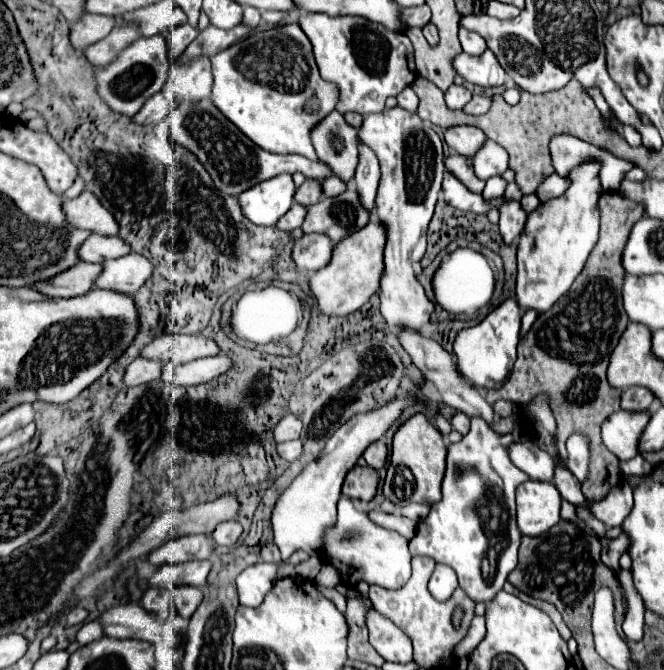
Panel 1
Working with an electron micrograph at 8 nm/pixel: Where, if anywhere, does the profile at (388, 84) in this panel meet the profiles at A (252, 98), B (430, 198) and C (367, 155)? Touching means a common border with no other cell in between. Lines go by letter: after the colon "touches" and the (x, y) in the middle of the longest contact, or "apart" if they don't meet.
A: touches (309, 41)
B: touches (374, 112)
C: apart

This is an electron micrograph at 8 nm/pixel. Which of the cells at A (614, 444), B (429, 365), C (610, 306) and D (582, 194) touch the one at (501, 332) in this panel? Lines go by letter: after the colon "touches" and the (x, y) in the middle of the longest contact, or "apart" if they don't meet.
A: apart
B: touches (464, 377)
C: touches (510, 371)
D: touches (518, 304)

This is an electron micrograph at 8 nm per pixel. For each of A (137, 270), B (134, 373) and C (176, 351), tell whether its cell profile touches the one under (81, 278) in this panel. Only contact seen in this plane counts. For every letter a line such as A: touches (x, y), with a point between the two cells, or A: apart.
A: touches (99, 275)
B: apart
C: apart

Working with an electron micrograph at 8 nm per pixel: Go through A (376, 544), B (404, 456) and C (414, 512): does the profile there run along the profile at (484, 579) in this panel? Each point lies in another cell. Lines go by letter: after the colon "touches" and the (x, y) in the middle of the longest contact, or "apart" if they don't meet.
A: touches (408, 549)
B: touches (443, 476)
C: touches (427, 514)

